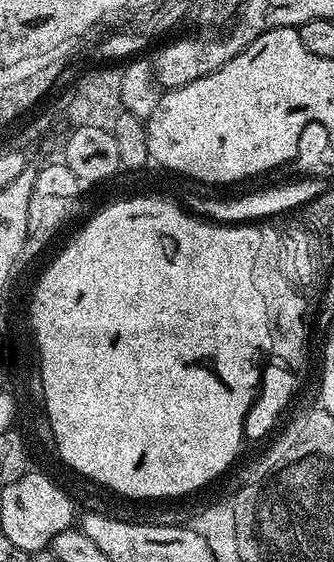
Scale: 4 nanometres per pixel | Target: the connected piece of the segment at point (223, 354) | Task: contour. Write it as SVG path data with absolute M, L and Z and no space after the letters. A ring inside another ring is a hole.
M134 195L134 202L127 204L117 204L113 208L102 207L82 226L77 232L77 237L50 262L45 268L45 273L37 280L37 285L33 288L33 296L28 303L33 307L35 317L35 331L41 332L41 352L43 354L43 390L49 395L49 416L51 417L51 427L57 428L57 445L59 449L59 459L68 462L82 470L88 470L90 476L105 480L102 488L106 489L109 484L120 486L123 492L136 493L139 500L163 500L171 496L187 496L204 489L205 485L214 483L219 470L227 470L234 467L238 459L233 453L233 436L245 435L244 422L241 416L241 396L249 396L252 388L257 386L257 348L262 350L270 340L267 334L266 317L269 314L269 303L265 300L262 287L253 281L253 268L256 266L260 254L257 250L257 231L261 228L260 223L246 222L244 224L223 224L220 222L210 222L188 210L181 208L179 203L173 200L167 204L161 204L157 200L139 200Z

